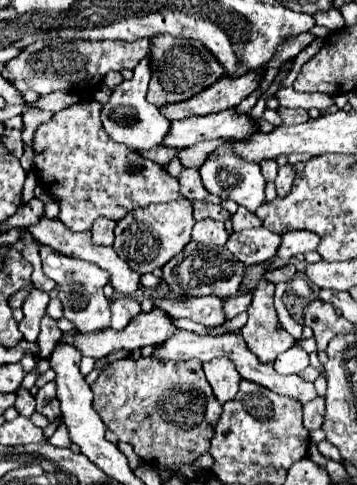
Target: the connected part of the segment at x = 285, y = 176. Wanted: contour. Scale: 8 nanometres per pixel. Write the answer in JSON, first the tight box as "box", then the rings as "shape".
{"box":[274,164,294,198],"shape":[[[284,164],[284,166],[280,166],[278,176],[276,176],[276,180],[274,180],[274,184],[276,184],[276,192],[278,192],[280,198],[286,196],[286,194],[290,192],[290,188],[292,188],[292,180],[294,180],[292,164]]]}

